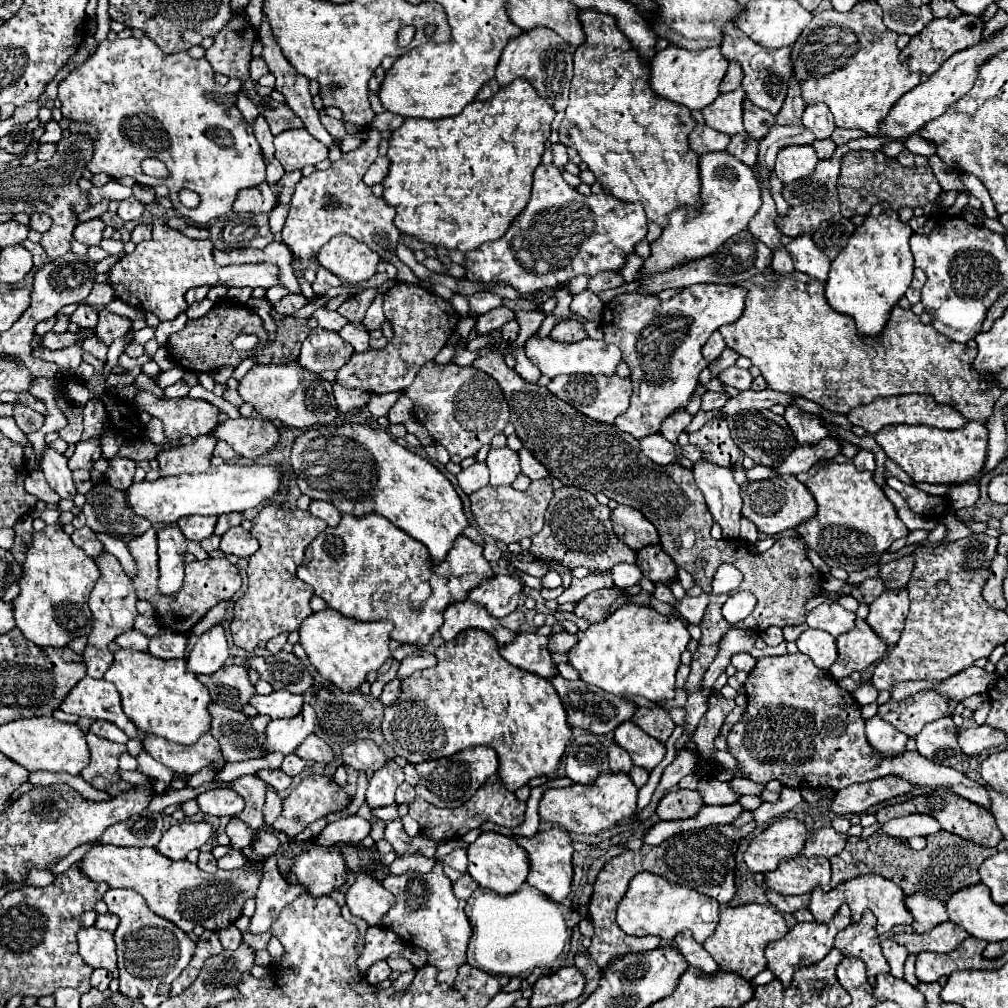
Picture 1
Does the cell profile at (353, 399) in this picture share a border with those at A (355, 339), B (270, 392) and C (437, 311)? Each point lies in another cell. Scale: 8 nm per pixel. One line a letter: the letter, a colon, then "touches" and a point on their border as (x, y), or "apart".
A: apart
B: touches (334, 398)
C: touches (352, 388)

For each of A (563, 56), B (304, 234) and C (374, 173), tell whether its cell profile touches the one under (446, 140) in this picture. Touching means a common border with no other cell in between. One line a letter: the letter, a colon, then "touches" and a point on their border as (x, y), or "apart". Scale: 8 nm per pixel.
A: touches (533, 89)
B: touches (394, 214)
C: touches (387, 168)

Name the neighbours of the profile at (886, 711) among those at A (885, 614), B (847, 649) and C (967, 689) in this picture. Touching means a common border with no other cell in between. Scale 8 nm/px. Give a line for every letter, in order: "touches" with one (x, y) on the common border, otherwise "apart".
A: apart
B: apart
C: touches (939, 694)

